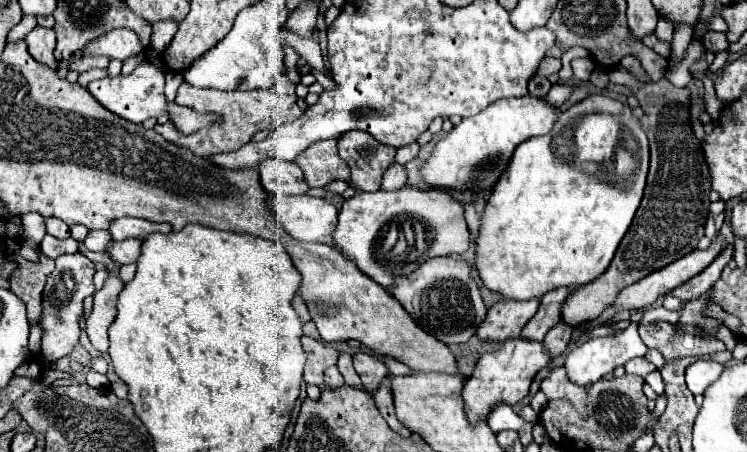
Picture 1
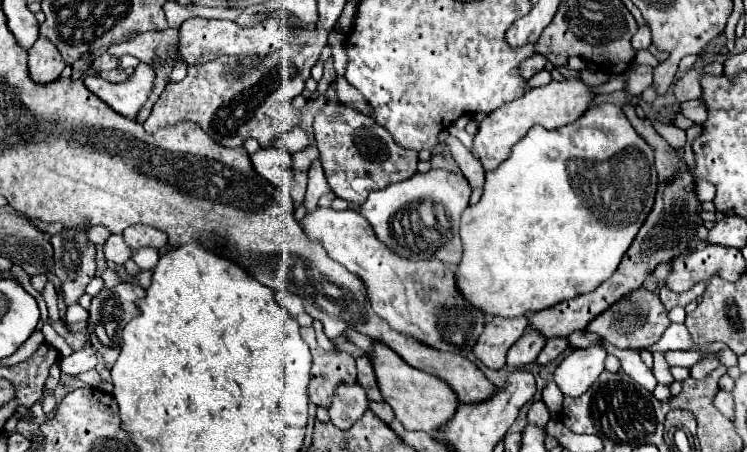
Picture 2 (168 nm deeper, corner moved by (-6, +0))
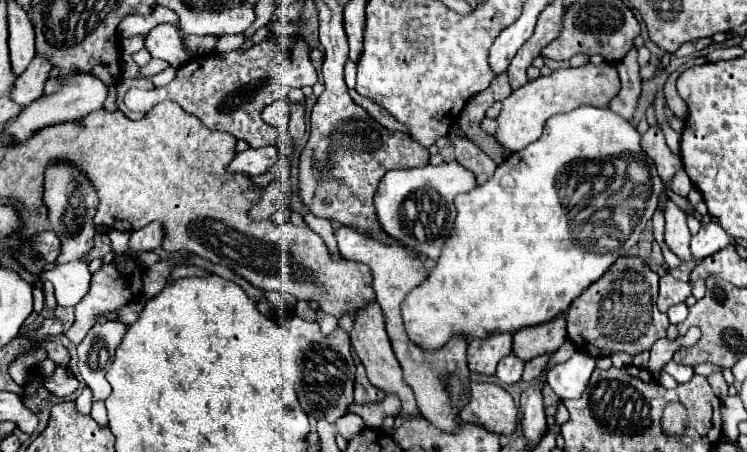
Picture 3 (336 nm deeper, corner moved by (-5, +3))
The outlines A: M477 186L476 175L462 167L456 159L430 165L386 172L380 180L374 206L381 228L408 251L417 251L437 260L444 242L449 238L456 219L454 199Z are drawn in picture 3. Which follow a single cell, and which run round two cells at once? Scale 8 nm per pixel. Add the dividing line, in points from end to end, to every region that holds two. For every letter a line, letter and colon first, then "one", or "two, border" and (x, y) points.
A: one

